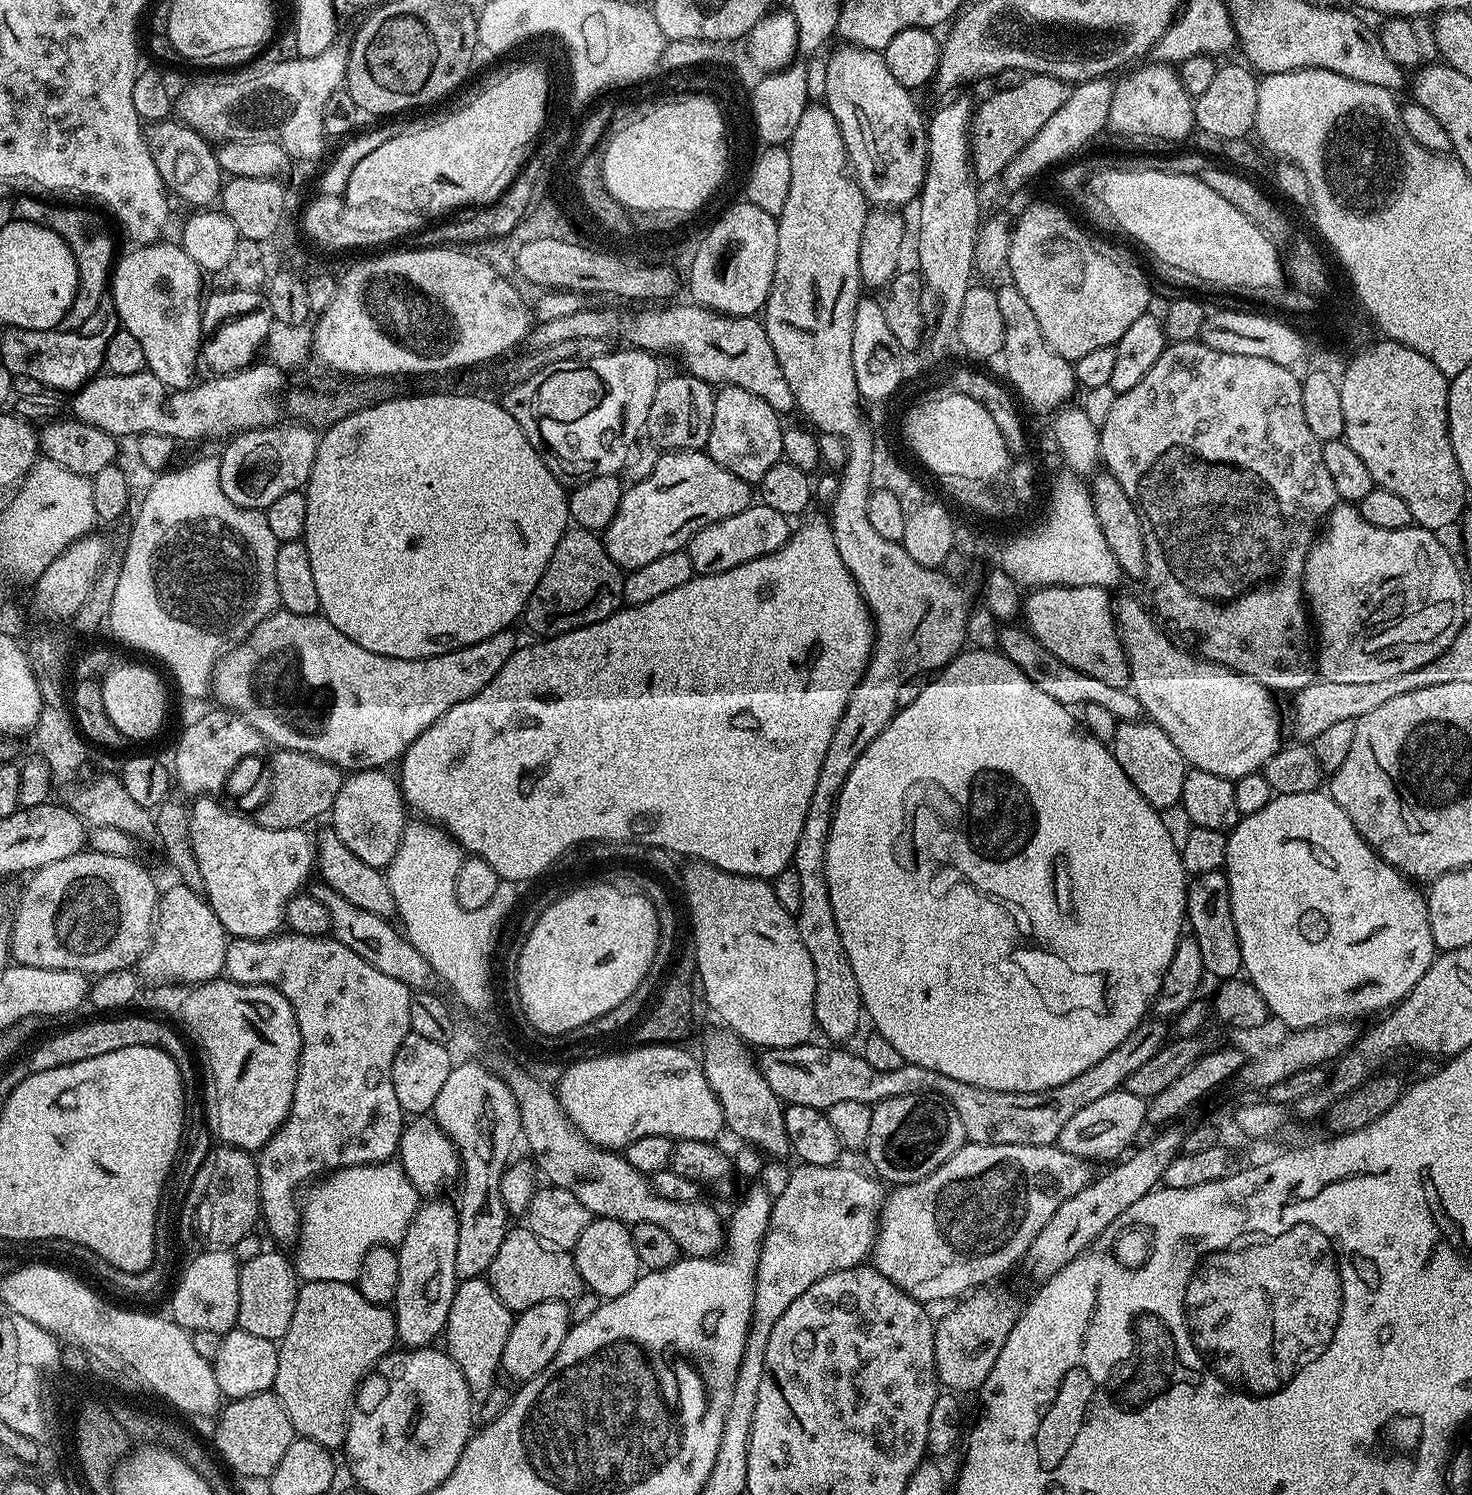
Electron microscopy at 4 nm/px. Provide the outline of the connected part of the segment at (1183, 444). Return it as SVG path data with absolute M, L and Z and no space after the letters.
M1199 339L1169 343L1158 362L1154 362L1154 366L1146 370L1142 382L1130 386L1130 390L1115 397L1116 401L1109 406L1108 413L1104 416L1104 424L1102 420L1098 428L1103 467L1112 473L1118 486L1126 490L1126 498L1134 502L1134 510L1138 510L1140 515L1148 563L1146 585L1152 591L1150 608L1155 619L1165 632L1178 638L1181 645L1195 650L1203 659L1214 664L1225 664L1227 668L1257 680L1276 694L1300 692L1313 684L1318 676L1318 664L1314 659L1314 636L1310 631L1310 616L1306 611L1304 567L1308 552L1317 539L1318 529L1327 521L1328 515L1336 509L1338 503L1334 482L1326 470L1326 462L1322 462L1324 445L1318 438L1314 438L1310 425L1306 422L1306 414L1302 414L1301 377L1294 373L1292 368L1270 362L1270 358L1222 354L1222 350L1214 350L1200 343Z

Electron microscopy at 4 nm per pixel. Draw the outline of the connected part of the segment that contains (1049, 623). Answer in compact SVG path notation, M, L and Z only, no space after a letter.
M1051 584L1049 588L1029 591L1022 600L1022 620L1036 640L1074 669L1109 686L1128 688L1128 659L1116 626L1114 600L1105 589L1094 586L1067 588L1064 584Z

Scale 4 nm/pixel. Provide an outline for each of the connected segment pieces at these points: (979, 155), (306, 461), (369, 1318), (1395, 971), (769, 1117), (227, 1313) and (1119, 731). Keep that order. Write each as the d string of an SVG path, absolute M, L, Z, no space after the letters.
M1028 74L1020 86L1010 90L993 91L972 113L972 126L968 134L968 149L972 151L972 171L977 181L1003 177L1004 167L1019 154L1054 118L1054 113L1064 105L1069 85L1053 76Z
M303 422L292 423L296 424L281 423L279 426L255 428L249 432L239 433L225 443L228 445L225 446L224 453L219 453L218 456L220 485L222 494L226 494L226 498L230 498L230 502L234 502L240 508L267 510L277 498L282 498L282 494L301 491L307 485L308 476L312 473L316 457L318 436L309 425Z
M321 1280L301 1283L300 1293L296 1295L294 1318L290 1318L290 1330L286 1330L278 1342L278 1374L274 1385L276 1397L282 1402L292 1423L293 1433L305 1440L318 1442L329 1450L343 1449L356 1389L377 1362L393 1351L396 1343L396 1317L393 1309L366 1302L355 1284Z
M1317 790L1315 792L1307 792L1306 794L1282 794L1281 796L1273 795L1270 802L1266 802L1266 806L1262 806L1262 810L1258 810L1258 814L1250 814L1243 817L1236 823L1235 828L1227 833L1228 845L1226 846L1226 858L1224 859L1223 871L1228 878L1230 886L1230 902L1232 903L1232 913L1234 914L1234 926L1238 930L1238 942L1242 950L1242 962L1244 963L1243 971L1246 973L1248 981L1258 990L1258 994L1262 994L1262 998L1266 1002L1269 1013L1273 1017L1276 1016L1285 1024L1285 1029L1299 1030L1301 1028L1313 1028L1319 1024L1328 1024L1332 1020L1350 1020L1355 1021L1356 1016L1368 1016L1371 1012L1383 1013L1385 1010L1391 1009L1400 1003L1405 996L1410 994L1410 990L1414 990L1414 986L1418 982L1418 978L1422 978L1422 974L1426 974L1426 970L1432 961L1438 955L1438 949L1434 942L1434 934L1430 934L1430 918L1428 917L1428 901L1423 891L1419 892L1417 885L1413 883L1409 877L1399 873L1391 864L1387 864L1381 856L1369 844L1360 837L1358 830L1350 822L1350 818L1346 814L1346 810L1342 810L1342 806L1338 806L1338 802L1332 800L1331 795L1327 791Z
M719 1030L704 1040L702 1067L704 1077L714 1090L722 1106L725 1129L733 1132L745 1145L759 1150L765 1157L784 1156L792 1152L792 1143L786 1134L785 1105L776 1097L774 1090L761 1074L757 1061L751 1056L749 1045L735 1032Z
M222 1248L200 1250L193 1256L196 1257L185 1266L172 1292L171 1319L190 1333L198 1330L214 1330L221 1334L231 1332L238 1318L240 1264L231 1251Z
M1147 718L1117 723L1110 747L1118 766L1126 770L1126 778L1138 786L1138 794L1142 794L1150 806L1167 810L1180 804L1186 765L1178 746L1170 742L1170 738L1157 724Z

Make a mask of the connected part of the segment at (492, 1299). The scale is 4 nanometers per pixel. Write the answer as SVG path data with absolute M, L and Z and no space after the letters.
M487 1279L460 1280L457 1283L454 1302L450 1302L450 1318L443 1330L442 1340L448 1343L446 1351L449 1358L456 1363L458 1370L462 1370L462 1378L466 1378L466 1386L470 1390L473 1401L484 1401L490 1394L490 1390L497 1387L496 1372L498 1376L502 1368L500 1362L502 1350L506 1350L506 1338L512 1329L513 1319L513 1313L509 1312L508 1307L500 1301L498 1294L494 1294Z

